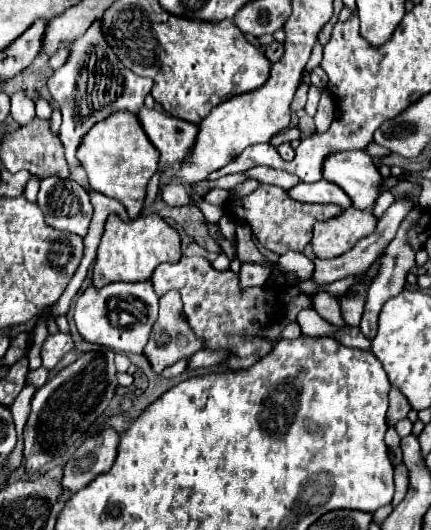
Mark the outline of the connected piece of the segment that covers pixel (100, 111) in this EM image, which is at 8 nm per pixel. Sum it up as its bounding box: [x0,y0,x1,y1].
[48,18,152,166]

